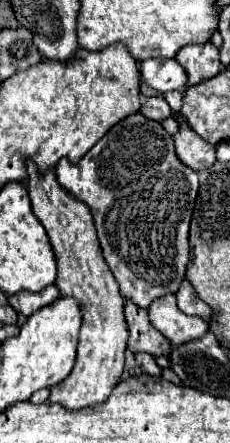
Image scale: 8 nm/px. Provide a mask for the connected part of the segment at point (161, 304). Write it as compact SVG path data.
M164 295L148 307L150 323L174 345L202 337L208 331L208 323L196 315L184 315L176 307L174 295Z

